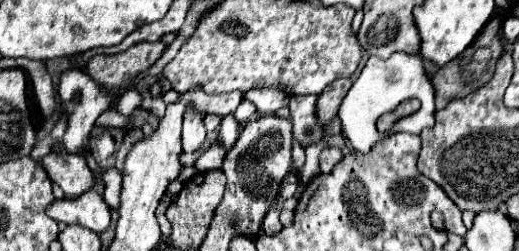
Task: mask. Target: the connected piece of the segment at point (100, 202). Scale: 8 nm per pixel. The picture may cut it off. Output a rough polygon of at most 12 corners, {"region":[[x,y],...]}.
{"region":[[98,191],[64,197],[46,213],[102,233],[110,207]]}

